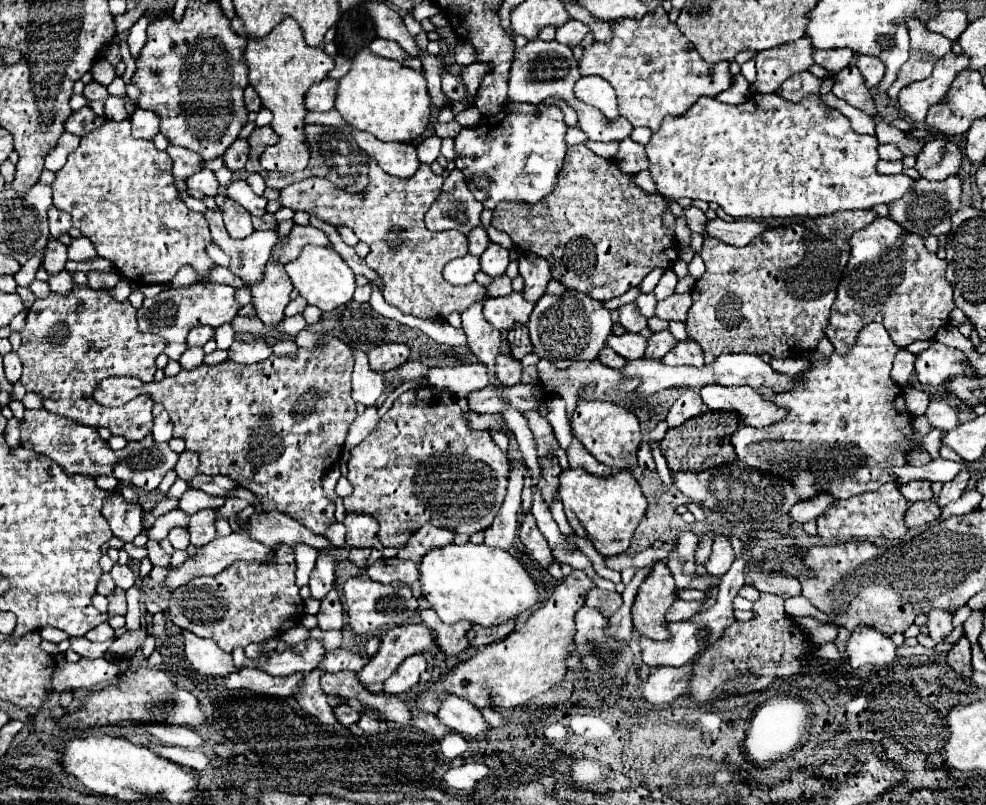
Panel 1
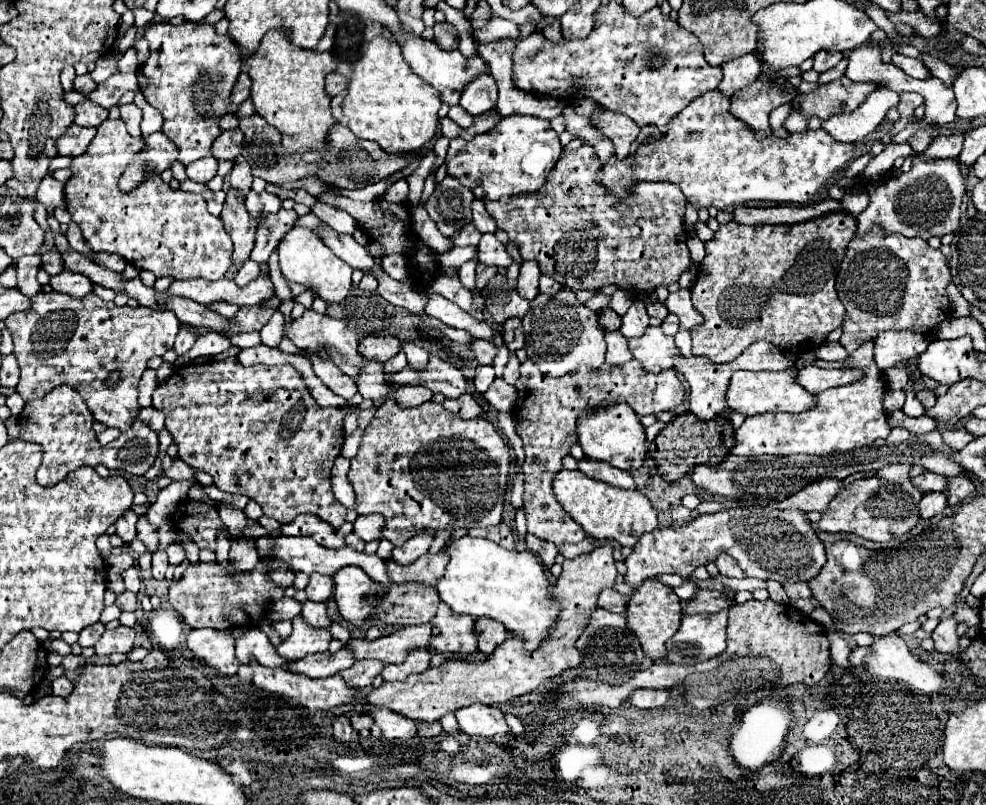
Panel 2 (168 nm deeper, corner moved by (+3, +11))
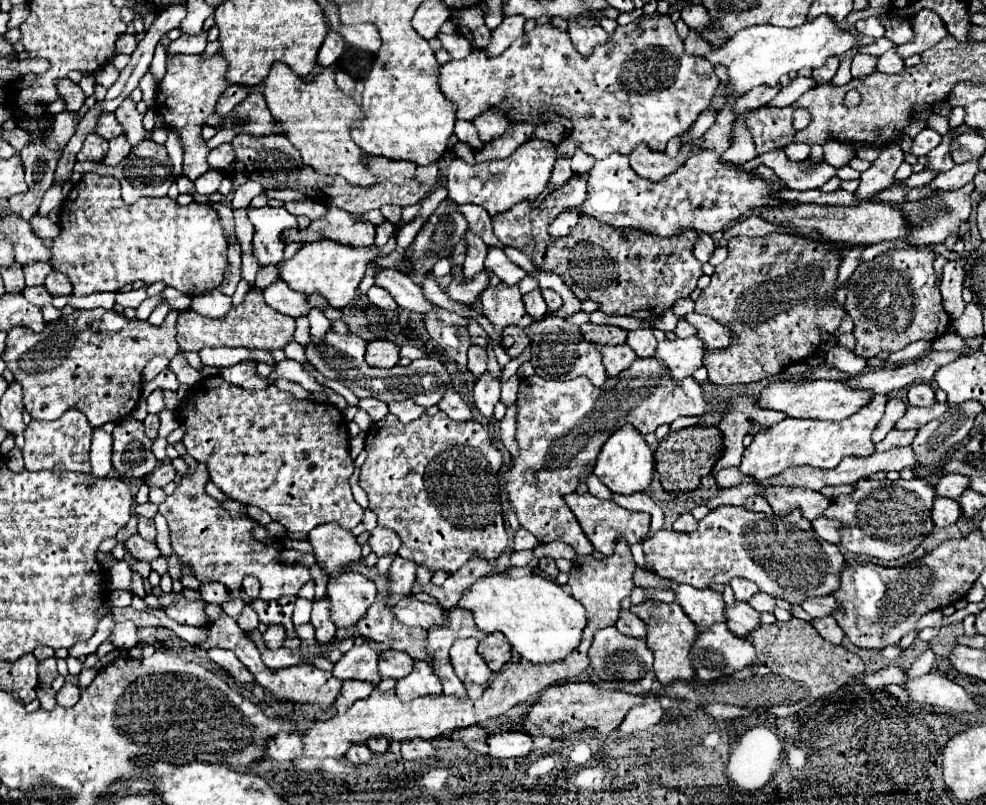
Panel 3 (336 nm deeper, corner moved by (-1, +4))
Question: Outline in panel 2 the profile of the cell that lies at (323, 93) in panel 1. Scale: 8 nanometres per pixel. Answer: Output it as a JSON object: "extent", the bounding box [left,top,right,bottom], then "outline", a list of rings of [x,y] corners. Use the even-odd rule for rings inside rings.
{"extent":[325,72,347,96],"outline":[[[331,72],[325,82],[327,82],[327,92],[331,96],[337,96],[347,88],[347,78],[343,74],[339,74],[339,72]]]}

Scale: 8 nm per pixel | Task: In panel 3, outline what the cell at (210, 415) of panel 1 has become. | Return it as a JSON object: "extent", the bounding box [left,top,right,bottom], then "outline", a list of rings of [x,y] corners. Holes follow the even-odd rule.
{"extent":[179,381,363,533],"outline":[[[219,381],[219,387],[211,389],[211,387],[193,387],[187,395],[187,399],[183,401],[181,409],[179,409],[179,421],[187,427],[185,431],[185,437],[183,437],[183,445],[187,449],[187,453],[201,461],[201,463],[207,463],[207,469],[209,469],[209,475],[211,475],[211,481],[229,497],[229,499],[235,499],[243,505],[257,505],[259,509],[263,509],[265,513],[271,515],[273,521],[279,521],[287,531],[293,531],[293,533],[307,533],[309,529],[317,527],[317,525],[323,525],[323,523],[339,523],[343,529],[353,529],[355,525],[361,523],[363,519],[363,509],[355,503],[353,495],[351,495],[351,487],[349,487],[349,477],[353,473],[353,461],[349,457],[349,433],[347,433],[347,423],[343,419],[343,413],[329,405],[329,403],[311,403],[311,401],[301,401],[301,399],[295,399],[291,393],[287,391],[281,391],[277,389],[275,385],[269,385],[267,389],[257,389],[257,391],[249,391],[249,389],[243,389],[243,387],[237,387],[237,385],[229,385],[225,381]]]}

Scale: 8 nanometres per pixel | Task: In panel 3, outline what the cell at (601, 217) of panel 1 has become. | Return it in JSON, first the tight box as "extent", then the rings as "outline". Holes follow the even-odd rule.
{"extent":[493,173,703,319],"outline":[[[575,173],[561,189],[549,193],[539,203],[519,203],[505,213],[493,217],[493,231],[503,245],[511,245],[523,251],[537,269],[559,275],[565,285],[577,295],[577,299],[591,299],[599,303],[599,309],[615,315],[631,315],[641,319],[655,319],[669,309],[679,297],[689,297],[697,287],[697,279],[703,275],[701,261],[693,255],[697,233],[675,235],[675,239],[663,239],[635,229],[619,229],[597,219],[579,217],[579,223],[565,239],[551,239],[547,227],[559,213],[575,209],[585,199],[587,173]]]}

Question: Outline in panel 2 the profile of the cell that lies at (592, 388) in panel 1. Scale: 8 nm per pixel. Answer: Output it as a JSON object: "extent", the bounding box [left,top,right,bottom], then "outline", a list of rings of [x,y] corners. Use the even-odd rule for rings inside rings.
{"extent":[515,360,685,544],"outline":[[[525,360],[521,364],[521,376],[515,382],[517,388],[517,402],[515,410],[519,414],[517,418],[517,434],[523,440],[525,450],[525,464],[523,464],[523,510],[527,518],[527,530],[529,534],[553,542],[553,544],[577,544],[583,538],[587,538],[585,530],[561,508],[561,504],[555,500],[551,480],[553,476],[563,470],[561,460],[569,454],[569,448],[577,442],[577,418],[583,412],[593,412],[603,406],[615,406],[619,402],[627,402],[637,416],[645,414],[659,414],[667,410],[675,410],[679,404],[683,404],[685,398],[685,386],[679,380],[675,370],[651,374],[645,370],[635,370],[633,364],[610,365],[604,362],[599,369],[589,369],[579,366],[573,372],[561,378],[549,378],[539,372],[539,368]]]}

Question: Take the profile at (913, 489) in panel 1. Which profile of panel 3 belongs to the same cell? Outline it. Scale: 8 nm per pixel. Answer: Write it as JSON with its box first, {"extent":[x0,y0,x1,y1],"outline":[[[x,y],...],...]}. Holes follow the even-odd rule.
{"extent":[935,473,969,499],"outline":[[[953,473],[953,475],[941,475],[935,483],[935,495],[937,497],[949,497],[959,499],[959,495],[969,487],[969,479],[965,475]]]}

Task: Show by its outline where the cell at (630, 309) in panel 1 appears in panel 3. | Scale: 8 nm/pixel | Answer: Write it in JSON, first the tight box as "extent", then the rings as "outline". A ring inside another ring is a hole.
{"extent":[627,329,657,357],"outline":[[[635,329],[635,331],[629,331],[627,345],[639,357],[653,357],[653,351],[657,347],[657,339],[653,337],[653,329]]]}

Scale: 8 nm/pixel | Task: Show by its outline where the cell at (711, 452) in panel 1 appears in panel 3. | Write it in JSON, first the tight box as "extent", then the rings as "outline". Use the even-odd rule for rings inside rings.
{"extent":[655,425,723,493],"outline":[[[695,425],[669,433],[659,441],[655,451],[655,467],[659,471],[661,485],[671,493],[689,493],[701,485],[701,479],[713,471],[713,465],[723,453],[723,433],[717,427]]]}

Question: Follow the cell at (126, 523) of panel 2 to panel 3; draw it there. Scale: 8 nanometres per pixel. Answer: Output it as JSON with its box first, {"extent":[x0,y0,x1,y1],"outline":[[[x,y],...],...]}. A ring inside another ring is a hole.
{"extent":[125,533,161,561],"outline":[[[137,533],[131,535],[131,537],[125,541],[125,547],[127,547],[127,551],[129,551],[135,559],[139,559],[139,561],[151,561],[151,559],[155,559],[155,557],[161,555],[155,543],[149,543],[149,541],[141,539]]]}

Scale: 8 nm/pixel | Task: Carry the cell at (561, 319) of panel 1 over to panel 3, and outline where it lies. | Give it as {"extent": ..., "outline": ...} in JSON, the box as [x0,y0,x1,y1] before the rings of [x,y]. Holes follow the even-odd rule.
{"extent":[531,313,607,387],"outline":[[[547,313],[545,317],[531,323],[531,365],[535,367],[535,373],[541,379],[557,379],[557,381],[569,381],[575,377],[589,377],[593,385],[601,387],[607,381],[603,357],[595,343],[587,343],[583,339],[583,333],[579,331],[579,325]]]}

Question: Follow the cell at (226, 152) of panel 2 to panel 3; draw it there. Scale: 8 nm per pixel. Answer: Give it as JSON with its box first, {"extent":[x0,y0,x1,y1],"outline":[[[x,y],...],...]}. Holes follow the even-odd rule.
{"extent":[207,143,235,171],"outline":[[[225,143],[225,145],[219,145],[217,149],[213,149],[207,157],[207,163],[217,169],[217,171],[223,171],[227,169],[231,163],[235,161],[235,151],[233,151],[233,145],[231,143]]]}

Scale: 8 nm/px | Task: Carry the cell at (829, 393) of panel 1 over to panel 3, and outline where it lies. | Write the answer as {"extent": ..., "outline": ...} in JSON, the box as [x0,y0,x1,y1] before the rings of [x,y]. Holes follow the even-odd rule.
{"extent":[739,395,887,479],"outline":[[[875,395],[871,397],[871,403],[867,403],[867,407],[861,407],[855,415],[843,421],[783,419],[775,425],[769,425],[767,431],[759,431],[759,435],[753,437],[753,443],[745,447],[739,471],[755,479],[767,479],[789,467],[811,465],[811,467],[821,467],[821,469],[833,469],[843,457],[849,457],[849,455],[867,457],[875,453],[871,433],[883,417],[885,403],[887,403],[885,395]]]}

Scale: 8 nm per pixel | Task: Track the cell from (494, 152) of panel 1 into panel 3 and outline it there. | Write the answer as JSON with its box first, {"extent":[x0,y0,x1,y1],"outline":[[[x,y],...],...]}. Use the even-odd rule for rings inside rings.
{"extent":[447,139,557,215],"outline":[[[529,139],[523,145],[519,145],[515,149],[515,153],[511,153],[507,159],[499,159],[499,161],[485,161],[485,163],[471,165],[471,163],[463,161],[461,157],[453,157],[453,161],[447,169],[447,191],[455,203],[475,203],[475,205],[481,205],[489,215],[497,215],[497,213],[511,209],[513,205],[517,205],[521,201],[535,201],[551,179],[555,159],[557,159],[555,145],[551,141],[543,141],[543,139]]]}

